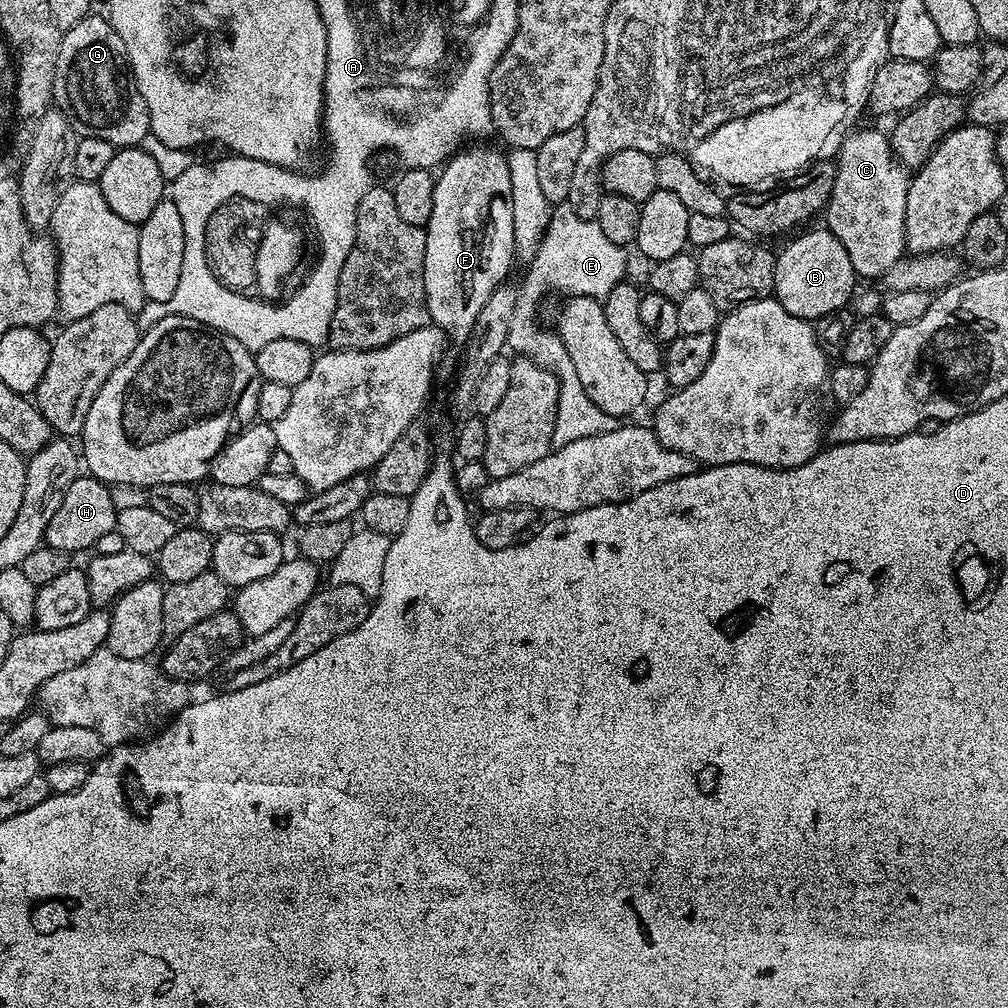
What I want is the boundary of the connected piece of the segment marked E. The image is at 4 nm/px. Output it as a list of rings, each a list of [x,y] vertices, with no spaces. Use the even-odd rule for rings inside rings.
[[[562,203],[553,207],[550,214],[550,222],[542,234],[542,242],[534,254],[532,260],[527,261],[526,268],[528,273],[524,276],[524,284],[519,285],[520,297],[518,306],[514,310],[514,321],[517,325],[528,324],[536,316],[536,307],[540,304],[540,299],[547,292],[561,292],[561,297],[569,296],[589,296],[598,301],[603,301],[605,296],[614,290],[627,276],[628,272],[628,251],[629,249],[622,244],[610,242],[606,234],[602,234],[602,226],[598,226],[595,220],[587,220],[574,214],[574,210],[569,204]]]

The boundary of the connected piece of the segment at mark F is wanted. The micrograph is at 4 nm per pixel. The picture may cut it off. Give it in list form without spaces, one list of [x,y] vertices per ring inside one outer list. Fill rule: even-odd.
[[[467,148],[449,156],[436,176],[434,210],[430,210],[426,225],[424,259],[424,277],[429,280],[424,287],[428,319],[435,327],[444,329],[451,339],[453,336],[460,342],[467,341],[490,294],[494,294],[497,286],[509,279],[508,271],[512,268],[516,250],[514,206],[507,157],[496,148]]]

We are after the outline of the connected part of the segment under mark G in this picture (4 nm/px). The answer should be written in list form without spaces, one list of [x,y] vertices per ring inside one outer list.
[[[96,15],[83,16],[74,26],[63,29],[52,98],[77,137],[102,138],[117,150],[135,148],[150,134],[150,114],[142,94],[134,91],[122,38],[103,15]]]

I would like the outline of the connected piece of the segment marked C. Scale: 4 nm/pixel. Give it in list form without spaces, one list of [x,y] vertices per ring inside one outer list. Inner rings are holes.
[[[872,128],[853,130],[844,138],[835,161],[832,193],[822,213],[829,232],[846,246],[857,277],[883,278],[890,266],[905,255],[904,223],[910,176],[892,153],[892,141]]]

